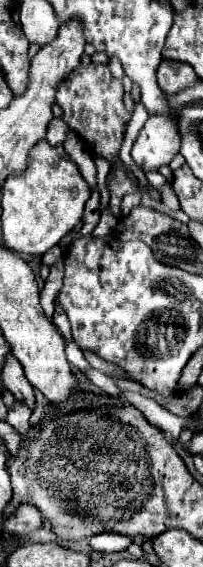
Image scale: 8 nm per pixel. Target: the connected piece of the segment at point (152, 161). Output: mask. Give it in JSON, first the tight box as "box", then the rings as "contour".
{"box":[131,114,181,170],"contour":[[[157,114],[149,116],[145,126],[141,128],[131,156],[137,166],[143,170],[157,170],[159,166],[167,166],[175,154],[181,150],[181,132],[175,116]]]}

